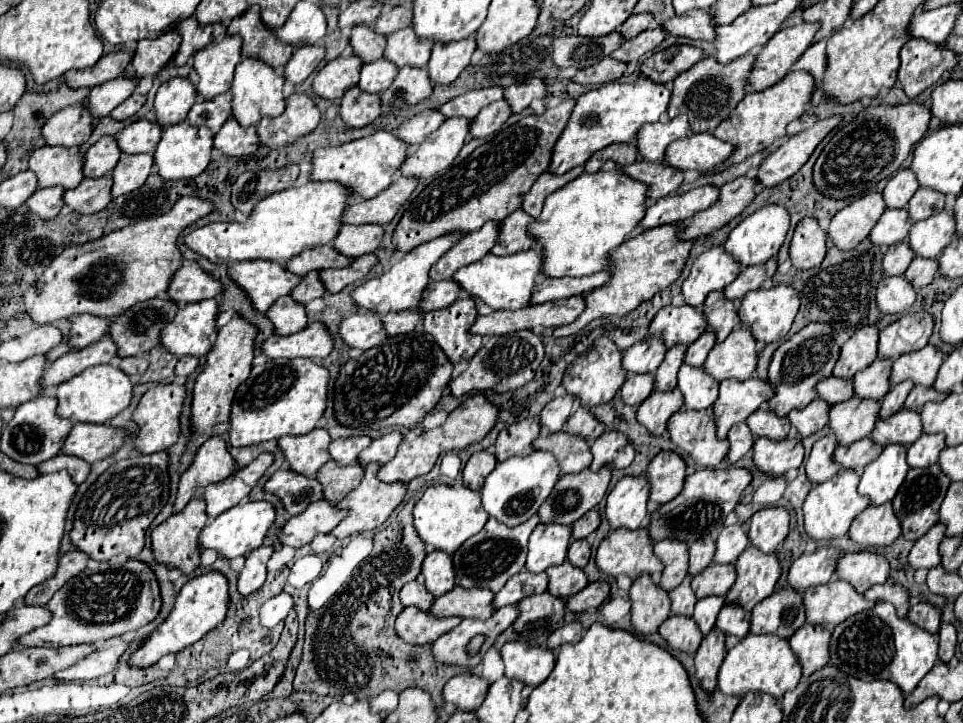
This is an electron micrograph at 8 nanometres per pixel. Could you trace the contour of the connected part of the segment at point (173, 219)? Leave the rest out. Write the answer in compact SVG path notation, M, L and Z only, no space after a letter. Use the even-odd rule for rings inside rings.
M181 197L173 209L163 215L137 221L97 241L67 247L25 293L27 313L39 325L69 319L79 313L119 317L139 301L163 297L169 289L169 281L183 263L177 237L185 227L213 211L215 205L207 199Z

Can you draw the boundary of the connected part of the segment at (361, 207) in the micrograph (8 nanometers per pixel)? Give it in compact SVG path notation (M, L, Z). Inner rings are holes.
M397 175L391 183L389 189L379 193L373 199L367 201L353 201L349 209L345 211L343 223L381 223L387 225L401 209L401 205L411 197L413 189L417 187L419 179L417 177L405 177Z

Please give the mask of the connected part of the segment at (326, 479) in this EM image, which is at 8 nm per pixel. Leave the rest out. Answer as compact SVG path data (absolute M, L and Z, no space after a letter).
M333 459L327 461L317 473L317 479L323 483L323 493L327 501L341 501L353 487L361 483L365 473L363 465L337 465Z

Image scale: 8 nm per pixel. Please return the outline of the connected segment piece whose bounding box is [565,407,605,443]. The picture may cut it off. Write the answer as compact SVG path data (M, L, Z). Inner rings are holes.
M579 407L571 417L569 417L569 421L565 423L565 431L569 433L569 435L579 435L579 437L583 437L585 441L595 441L603 431L605 431L605 427L587 411L587 409L583 409L583 407Z

